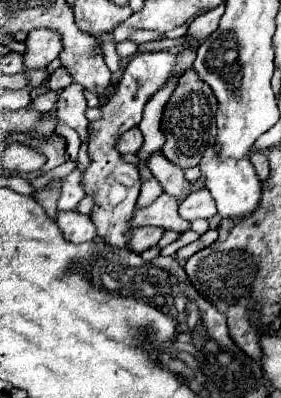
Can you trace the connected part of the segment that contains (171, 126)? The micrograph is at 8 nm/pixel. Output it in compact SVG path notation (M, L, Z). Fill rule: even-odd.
M188 70L178 80L176 90L172 92L168 104L164 106L164 116L160 124L164 132L164 148L162 154L178 164L182 170L190 166L198 166L204 152L214 144L216 140L216 96L212 94L210 86L198 78L194 70Z

